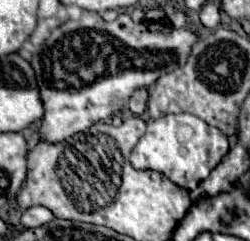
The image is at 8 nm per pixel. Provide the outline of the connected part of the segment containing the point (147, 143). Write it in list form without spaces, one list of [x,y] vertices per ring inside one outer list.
[[[171,113],[161,119],[147,119],[147,131],[131,151],[131,163],[137,169],[153,169],[169,177],[183,189],[193,189],[201,179],[206,179],[211,169],[229,151],[227,137],[217,129],[207,125],[203,119],[191,113]]]

